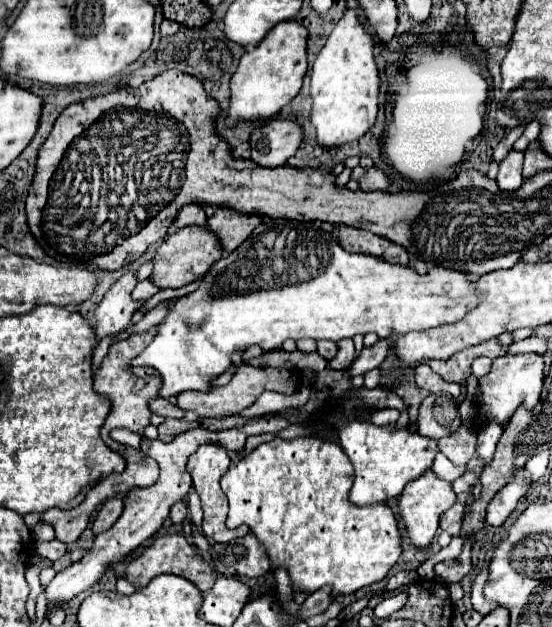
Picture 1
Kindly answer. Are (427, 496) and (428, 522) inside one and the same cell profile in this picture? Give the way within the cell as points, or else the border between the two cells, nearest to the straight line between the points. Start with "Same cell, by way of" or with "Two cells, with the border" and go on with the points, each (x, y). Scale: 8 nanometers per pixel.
Same cell, by way of (422, 509)

